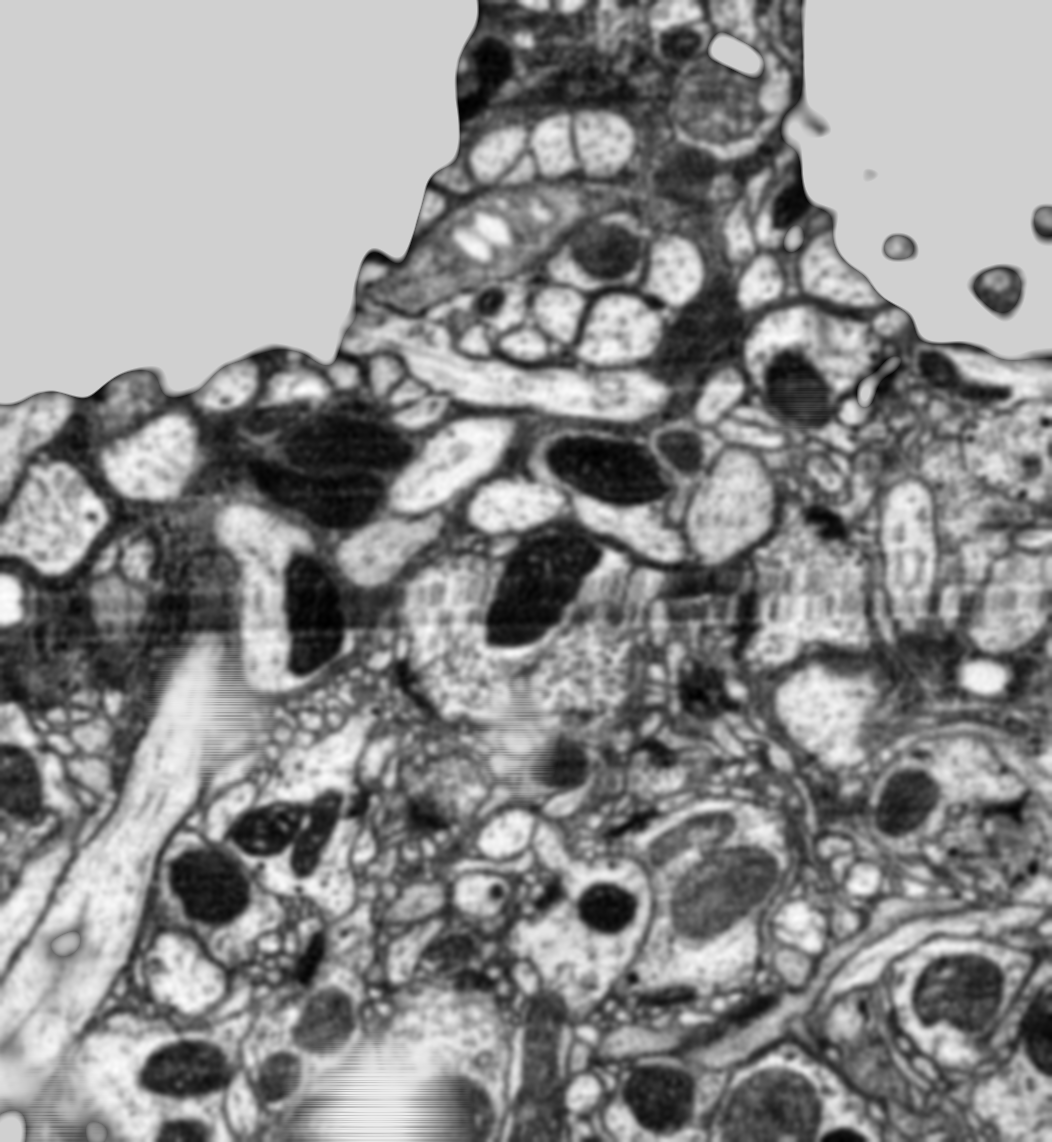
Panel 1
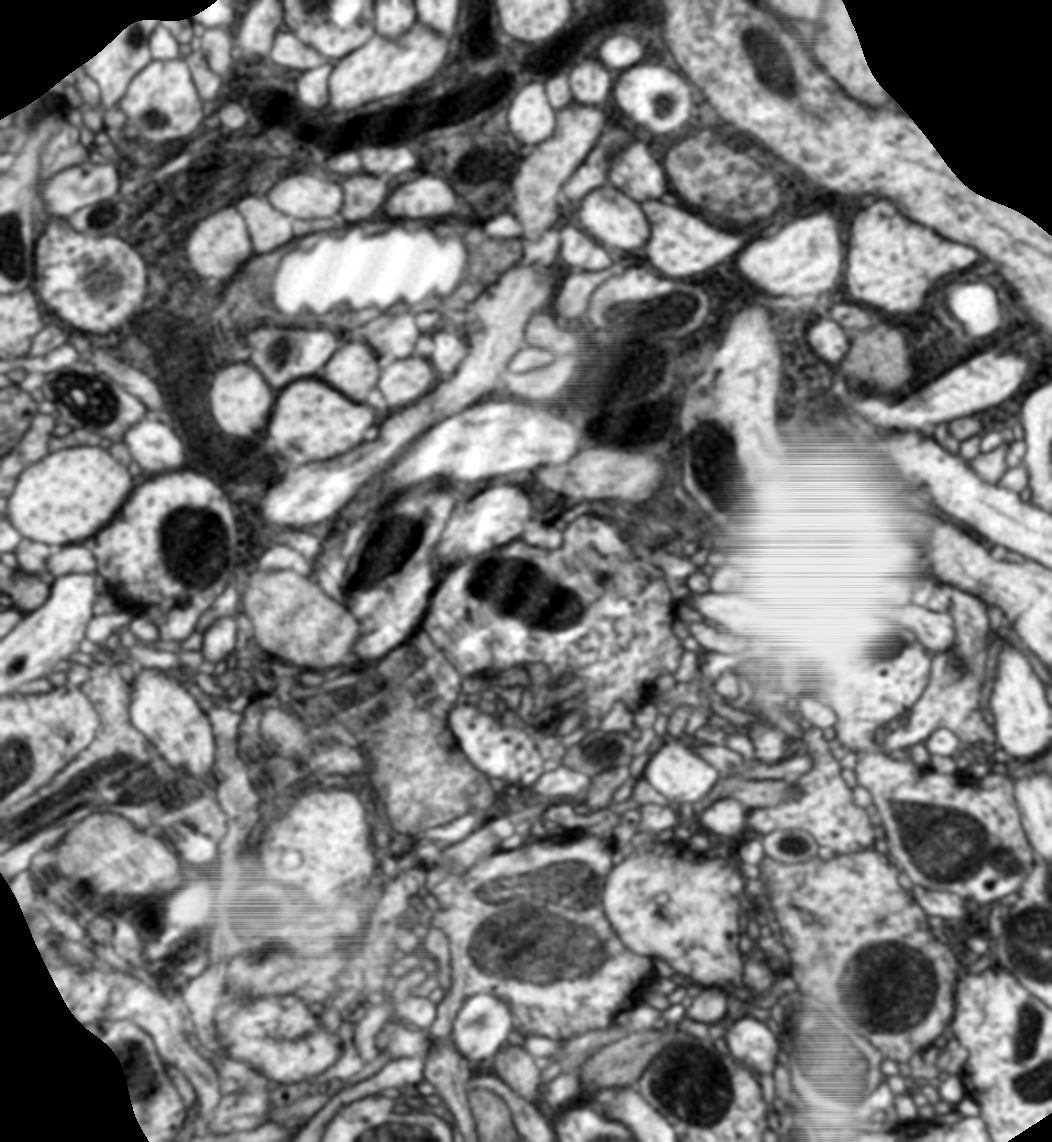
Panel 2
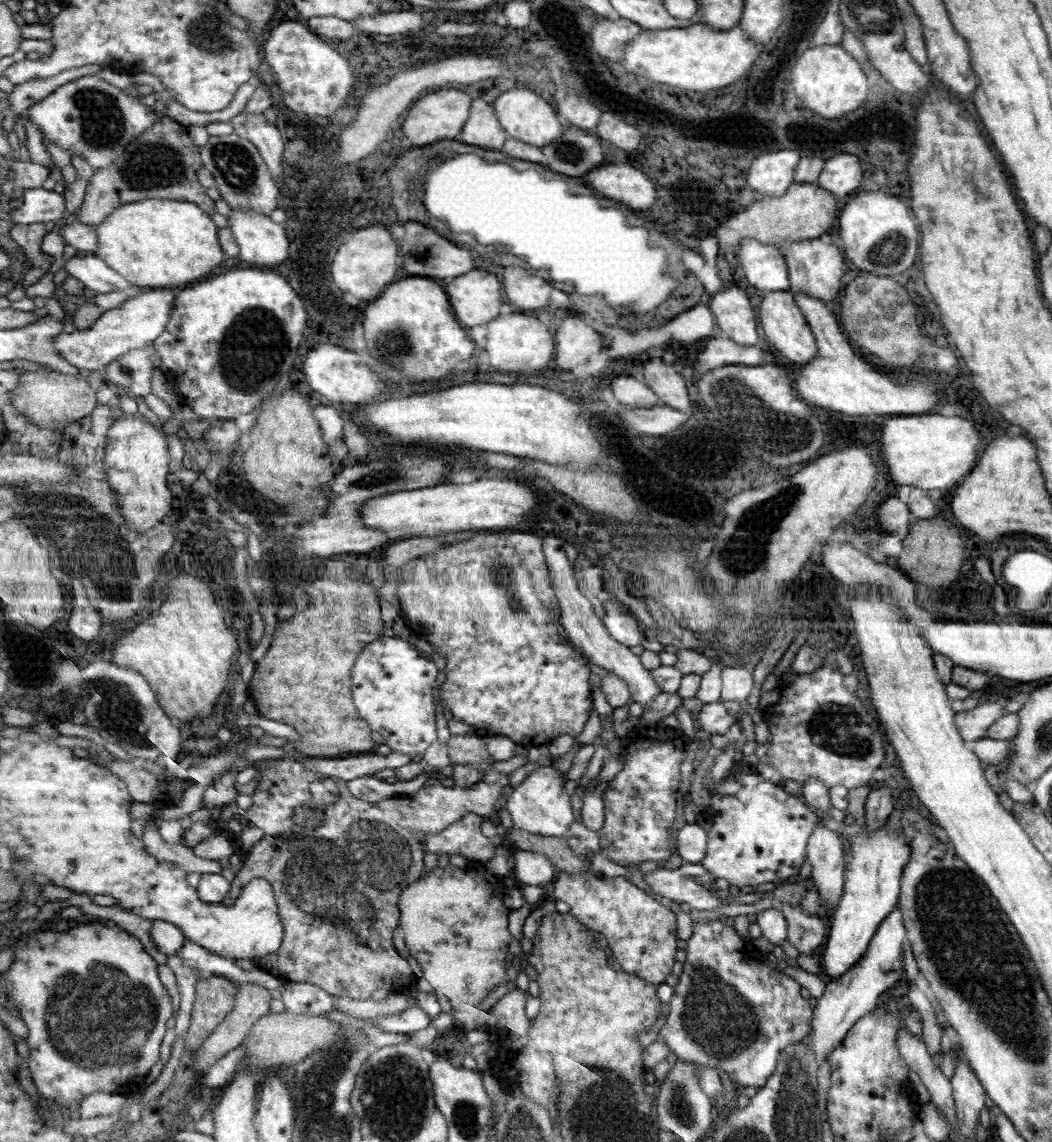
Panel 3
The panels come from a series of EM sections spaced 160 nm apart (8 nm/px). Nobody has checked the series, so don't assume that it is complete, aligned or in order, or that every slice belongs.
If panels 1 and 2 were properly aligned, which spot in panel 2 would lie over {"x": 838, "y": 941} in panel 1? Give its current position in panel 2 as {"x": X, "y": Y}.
{"x": 464, "y": 1052}

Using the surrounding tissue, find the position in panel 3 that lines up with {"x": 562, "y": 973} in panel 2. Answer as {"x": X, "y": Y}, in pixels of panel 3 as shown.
{"x": 349, "y": 936}

